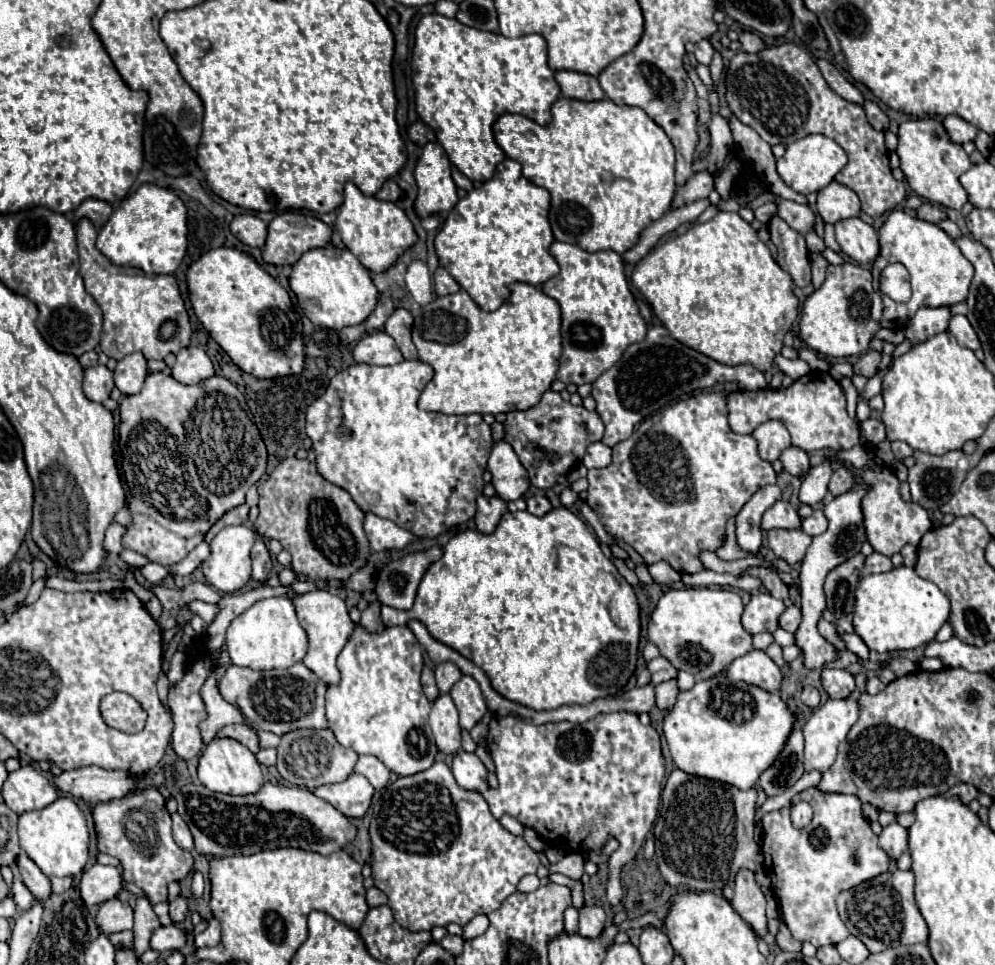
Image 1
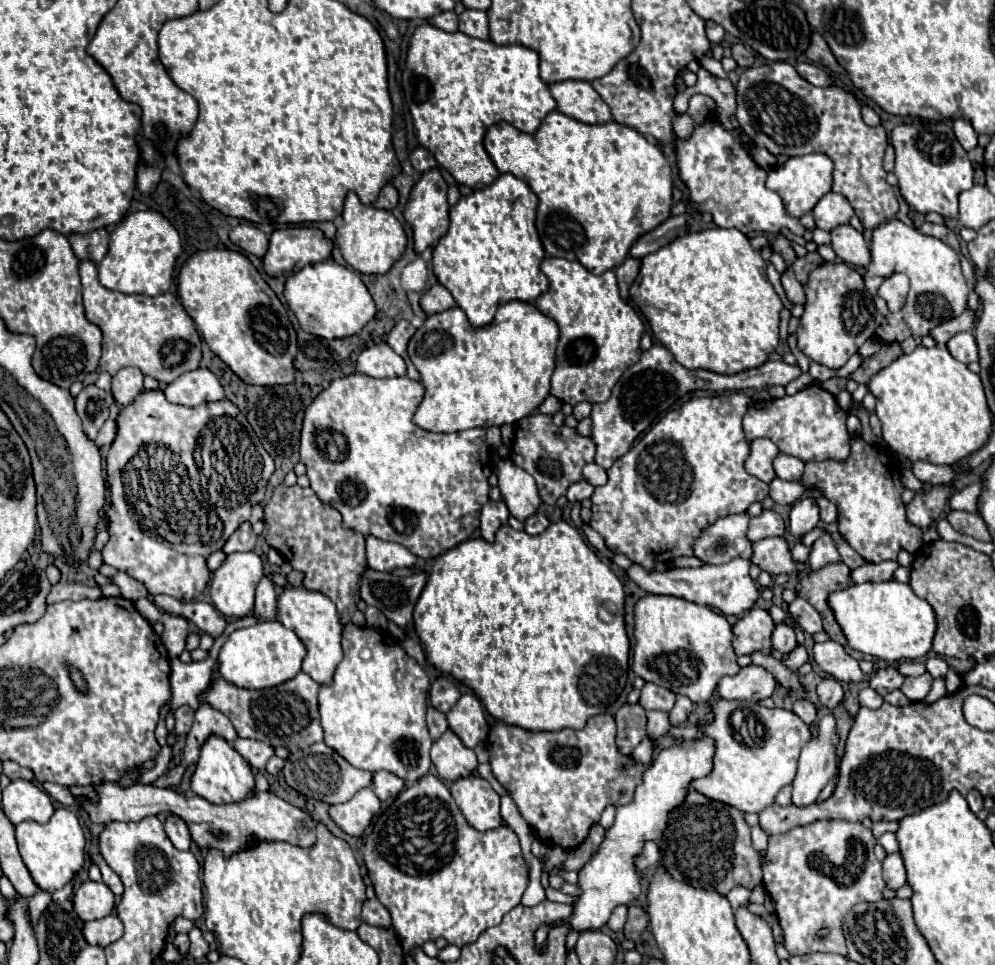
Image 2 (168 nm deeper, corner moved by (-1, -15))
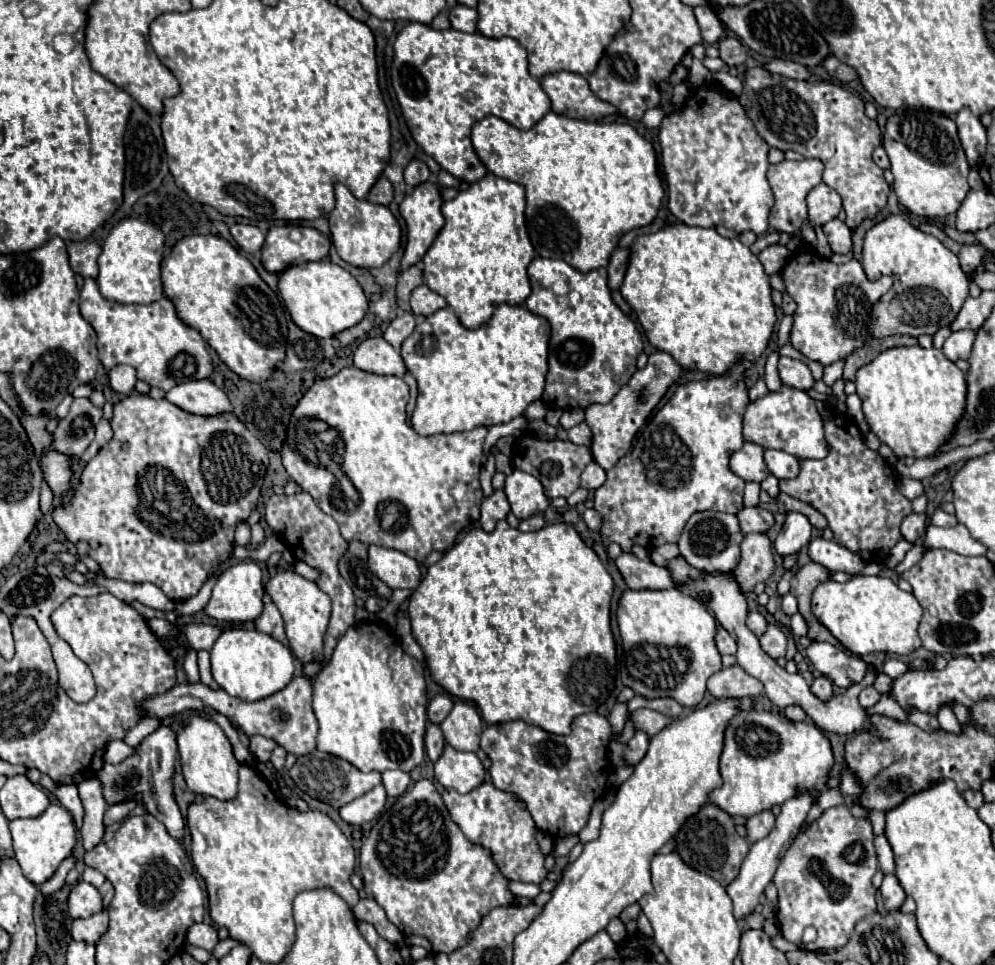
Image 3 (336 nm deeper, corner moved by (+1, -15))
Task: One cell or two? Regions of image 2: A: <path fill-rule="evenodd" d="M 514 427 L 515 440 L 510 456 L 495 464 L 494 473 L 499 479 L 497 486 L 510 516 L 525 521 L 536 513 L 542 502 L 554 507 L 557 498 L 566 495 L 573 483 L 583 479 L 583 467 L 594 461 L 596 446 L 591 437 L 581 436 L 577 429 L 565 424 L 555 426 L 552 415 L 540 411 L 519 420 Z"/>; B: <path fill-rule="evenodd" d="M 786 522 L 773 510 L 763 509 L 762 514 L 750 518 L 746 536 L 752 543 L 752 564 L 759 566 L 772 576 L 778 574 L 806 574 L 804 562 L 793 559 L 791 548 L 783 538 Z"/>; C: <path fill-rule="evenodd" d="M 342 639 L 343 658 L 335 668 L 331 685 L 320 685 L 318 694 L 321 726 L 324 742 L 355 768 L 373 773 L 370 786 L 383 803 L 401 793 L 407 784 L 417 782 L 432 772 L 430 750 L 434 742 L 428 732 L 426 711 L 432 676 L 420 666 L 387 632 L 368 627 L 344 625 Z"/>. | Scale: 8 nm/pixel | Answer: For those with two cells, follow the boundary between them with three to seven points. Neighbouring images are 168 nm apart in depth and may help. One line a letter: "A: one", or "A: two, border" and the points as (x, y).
A: two, border (509, 456), (534, 479), (538, 495), (542, 501)
B: two, border (781, 537), (765, 537), (752, 544)
C: two, border (373, 773), (380, 769), (389, 771), (400, 777), (406, 784)

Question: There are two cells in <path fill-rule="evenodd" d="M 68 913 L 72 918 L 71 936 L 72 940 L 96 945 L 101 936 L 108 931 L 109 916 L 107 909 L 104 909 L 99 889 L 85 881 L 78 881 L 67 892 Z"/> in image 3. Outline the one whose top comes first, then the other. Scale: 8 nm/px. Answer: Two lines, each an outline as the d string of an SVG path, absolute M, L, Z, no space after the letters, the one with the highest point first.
M82 880L68 888L67 901L68 913L72 919L89 918L104 909L99 889Z
M107 909L89 916L89 918L72 919L72 940L96 945L101 936L108 931L109 916Z

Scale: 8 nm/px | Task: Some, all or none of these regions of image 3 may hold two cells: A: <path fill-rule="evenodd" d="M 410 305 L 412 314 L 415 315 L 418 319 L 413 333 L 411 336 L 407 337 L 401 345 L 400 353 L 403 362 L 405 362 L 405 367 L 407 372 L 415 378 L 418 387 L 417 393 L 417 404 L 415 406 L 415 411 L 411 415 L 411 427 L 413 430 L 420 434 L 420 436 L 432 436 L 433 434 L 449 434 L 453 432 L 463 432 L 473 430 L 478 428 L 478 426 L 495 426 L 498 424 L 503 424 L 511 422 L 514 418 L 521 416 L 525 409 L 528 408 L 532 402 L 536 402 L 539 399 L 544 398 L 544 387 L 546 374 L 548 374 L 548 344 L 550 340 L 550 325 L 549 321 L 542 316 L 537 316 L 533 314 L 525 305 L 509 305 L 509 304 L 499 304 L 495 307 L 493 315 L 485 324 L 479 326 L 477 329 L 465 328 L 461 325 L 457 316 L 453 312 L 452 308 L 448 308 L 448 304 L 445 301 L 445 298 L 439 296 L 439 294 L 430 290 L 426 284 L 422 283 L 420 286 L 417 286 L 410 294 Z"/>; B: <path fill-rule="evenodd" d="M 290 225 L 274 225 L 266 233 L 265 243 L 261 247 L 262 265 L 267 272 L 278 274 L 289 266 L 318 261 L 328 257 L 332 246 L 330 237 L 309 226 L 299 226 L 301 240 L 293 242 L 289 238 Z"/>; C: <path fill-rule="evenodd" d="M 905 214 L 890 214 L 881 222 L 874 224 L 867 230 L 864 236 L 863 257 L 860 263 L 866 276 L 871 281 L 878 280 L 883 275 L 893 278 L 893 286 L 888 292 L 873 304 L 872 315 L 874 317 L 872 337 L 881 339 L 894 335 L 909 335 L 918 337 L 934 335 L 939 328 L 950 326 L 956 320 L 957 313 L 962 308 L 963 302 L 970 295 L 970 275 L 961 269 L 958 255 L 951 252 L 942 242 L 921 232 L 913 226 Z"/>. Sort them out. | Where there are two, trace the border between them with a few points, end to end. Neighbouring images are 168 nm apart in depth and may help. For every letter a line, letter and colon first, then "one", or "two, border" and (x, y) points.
A: two, border (447, 307), (441, 307), (429, 315), (420, 318)
B: one
C: one

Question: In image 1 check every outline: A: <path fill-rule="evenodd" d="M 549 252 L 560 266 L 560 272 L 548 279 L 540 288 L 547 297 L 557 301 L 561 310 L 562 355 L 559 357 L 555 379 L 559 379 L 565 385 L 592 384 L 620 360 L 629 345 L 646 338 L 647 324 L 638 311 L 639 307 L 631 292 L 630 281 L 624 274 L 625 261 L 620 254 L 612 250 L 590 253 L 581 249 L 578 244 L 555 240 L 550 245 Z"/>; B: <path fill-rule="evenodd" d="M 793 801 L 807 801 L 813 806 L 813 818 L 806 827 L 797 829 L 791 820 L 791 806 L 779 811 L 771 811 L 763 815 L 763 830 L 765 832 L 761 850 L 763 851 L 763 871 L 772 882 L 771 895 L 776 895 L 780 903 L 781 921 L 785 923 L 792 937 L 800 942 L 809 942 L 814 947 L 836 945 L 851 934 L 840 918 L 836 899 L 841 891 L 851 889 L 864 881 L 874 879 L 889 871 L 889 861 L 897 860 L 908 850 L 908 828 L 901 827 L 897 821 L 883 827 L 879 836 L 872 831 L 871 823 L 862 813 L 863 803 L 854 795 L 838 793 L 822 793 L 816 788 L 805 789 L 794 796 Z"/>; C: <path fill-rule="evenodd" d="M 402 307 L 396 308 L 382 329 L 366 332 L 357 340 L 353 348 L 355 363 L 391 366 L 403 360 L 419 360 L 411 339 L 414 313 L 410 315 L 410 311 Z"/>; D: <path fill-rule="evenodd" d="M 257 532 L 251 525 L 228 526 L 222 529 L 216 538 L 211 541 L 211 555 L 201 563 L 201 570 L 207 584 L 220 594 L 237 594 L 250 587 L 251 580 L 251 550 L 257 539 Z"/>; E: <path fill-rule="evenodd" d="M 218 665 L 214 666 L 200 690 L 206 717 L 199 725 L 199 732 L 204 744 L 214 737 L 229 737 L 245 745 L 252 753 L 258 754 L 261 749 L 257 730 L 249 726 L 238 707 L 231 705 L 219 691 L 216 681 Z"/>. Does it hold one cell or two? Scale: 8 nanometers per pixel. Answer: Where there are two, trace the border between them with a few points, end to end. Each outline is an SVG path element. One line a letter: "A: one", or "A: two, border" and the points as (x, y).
A: one
B: two, border (878, 836), (877, 845), (890, 859)
C: two, border (382, 328), (395, 342), (404, 359)
D: one
E: two, border (245, 723), (226, 724), (216, 734), (217, 736)

